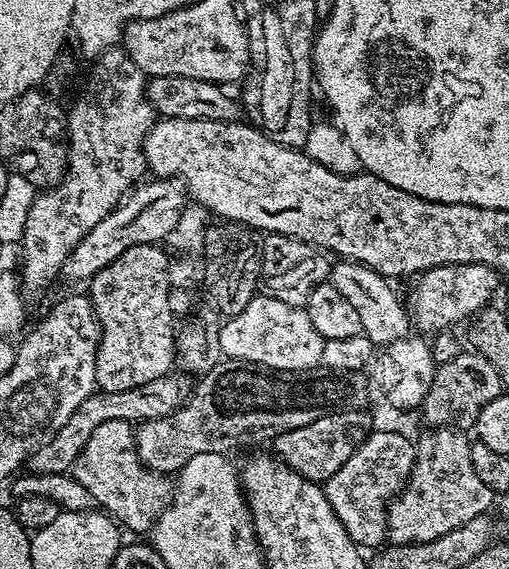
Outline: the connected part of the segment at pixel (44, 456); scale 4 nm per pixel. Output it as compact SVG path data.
M172 372L157 380L149 380L149 384L141 384L141 388L129 388L129 392L105 392L96 389L95 393L83 401L81 408L77 408L77 412L69 416L69 424L65 424L65 428L58 430L45 444L35 449L29 459L30 473L68 473L77 456L81 456L81 450L88 443L89 436L93 436L93 432L101 424L105 424L105 420L125 420L138 424L145 420L169 416L187 401L192 390L192 379L182 372Z

